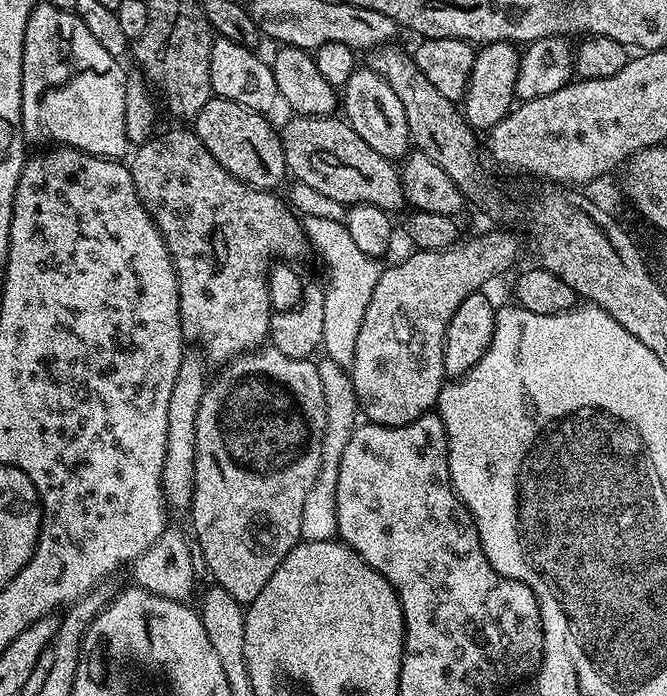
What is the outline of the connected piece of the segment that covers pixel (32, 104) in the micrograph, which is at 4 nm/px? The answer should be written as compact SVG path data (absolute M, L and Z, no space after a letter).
M37 2L32 7L30 18L26 22L26 38L24 39L24 49L22 50L22 130L24 131L25 141L32 140L36 146L56 145L66 148L77 148L91 156L104 156L108 160L120 160L123 152L129 151L130 145L126 134L124 133L124 107L126 106L126 75L124 76L124 68L108 53L108 48L88 29L86 21L80 17L79 11L71 12L70 10L58 10L58 6L54 6L50 2Z

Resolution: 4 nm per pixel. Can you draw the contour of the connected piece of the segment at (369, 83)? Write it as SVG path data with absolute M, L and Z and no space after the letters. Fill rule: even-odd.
M366 66L357 67L356 72L350 74L350 82L344 84L342 116L358 134L358 138L362 138L362 142L370 146L370 150L378 150L378 154L393 162L408 155L410 141L406 110L402 110L402 102L398 99L398 94L394 94L394 90L390 90L388 83Z

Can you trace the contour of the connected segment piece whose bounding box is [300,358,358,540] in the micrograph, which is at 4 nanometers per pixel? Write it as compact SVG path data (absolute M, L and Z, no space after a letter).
M327 358L321 359L321 361L316 364L316 369L322 380L322 394L326 394L326 430L324 431L320 473L314 486L310 486L310 490L306 494L306 502L302 506L300 534L306 540L331 540L337 535L338 470L342 462L342 450L346 450L346 442L350 442L352 431L358 427L358 405L351 375L338 362Z

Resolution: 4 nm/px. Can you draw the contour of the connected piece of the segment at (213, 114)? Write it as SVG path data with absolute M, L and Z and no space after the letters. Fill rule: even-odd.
M213 96L196 115L194 131L202 146L206 146L206 150L210 150L210 154L214 154L218 163L234 178L251 188L276 190L286 177L284 147L280 141L280 132L272 129L268 119L267 115L250 110L238 102Z

